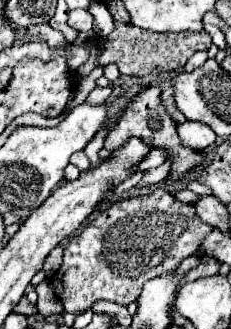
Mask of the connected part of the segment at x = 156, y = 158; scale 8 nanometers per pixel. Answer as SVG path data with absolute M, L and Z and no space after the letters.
M152 148L152 150L150 150L150 154L142 160L142 164L140 164L138 168L140 168L140 170L150 170L150 168L156 168L156 166L164 164L166 156L168 156L168 152L166 152L164 148Z

